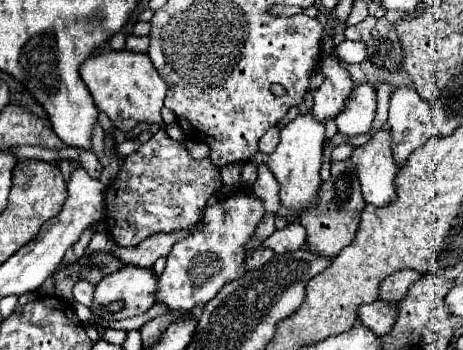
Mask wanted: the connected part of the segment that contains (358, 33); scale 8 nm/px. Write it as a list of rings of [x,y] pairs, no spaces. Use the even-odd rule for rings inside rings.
[[[367,16],[363,22],[359,22],[357,26],[349,26],[345,28],[345,38],[347,40],[363,40],[367,42],[371,36],[371,30],[375,26],[375,16]]]

